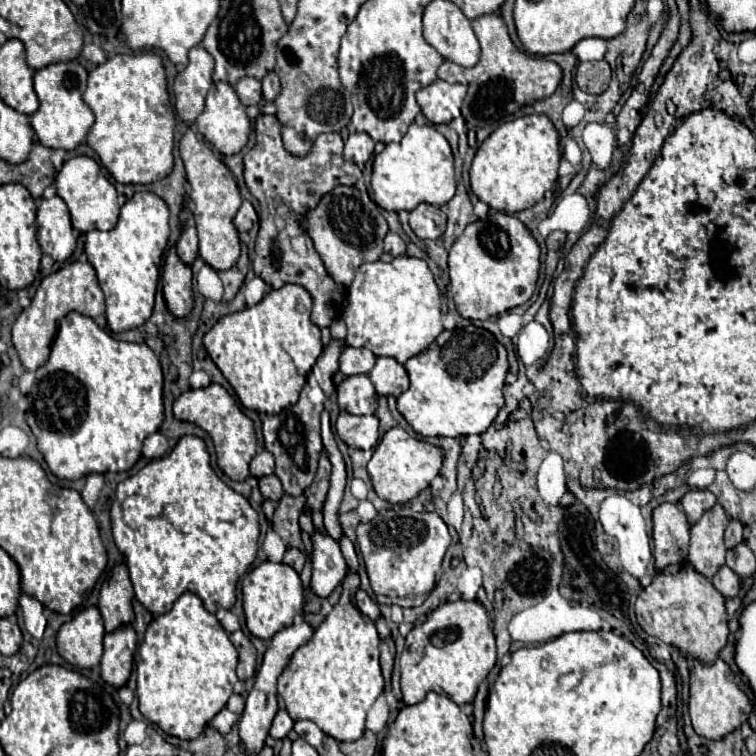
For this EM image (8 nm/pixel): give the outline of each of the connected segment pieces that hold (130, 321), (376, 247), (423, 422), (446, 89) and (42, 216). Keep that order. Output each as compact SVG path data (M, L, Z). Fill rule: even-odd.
M139 192L131 200L127 200L121 208L119 222L113 230L87 232L85 254L89 258L89 264L95 268L99 286L105 294L107 304L105 314L111 332L133 330L149 320L159 284L159 264L167 240L169 240L169 210L167 204L151 192Z
M337 186L333 192L325 194L317 208L305 214L301 228L313 240L329 276L345 288L351 286L353 274L361 264L379 260L383 254L383 238L389 232L379 206L369 196L363 196L355 186Z
M455 330L443 346L433 342L425 352L409 358L405 370L411 386L397 398L397 408L421 436L483 434L503 406L507 350L487 330L469 334Z
M435 80L417 92L417 104L431 124L449 124L455 116L459 116L465 92L467 90L461 84Z
M59 196L43 198L37 208L37 240L43 254L53 260L67 260L75 250L71 216Z

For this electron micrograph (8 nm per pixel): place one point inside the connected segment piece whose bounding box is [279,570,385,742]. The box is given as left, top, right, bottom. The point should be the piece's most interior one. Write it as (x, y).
(332, 680)

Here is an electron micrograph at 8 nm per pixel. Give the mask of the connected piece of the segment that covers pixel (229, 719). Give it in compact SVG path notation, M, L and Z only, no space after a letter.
M223 708L215 718L213 718L213 726L221 732L221 734L227 734L229 730L231 730L231 726L237 722L237 714L233 714L233 712L229 712L227 708Z

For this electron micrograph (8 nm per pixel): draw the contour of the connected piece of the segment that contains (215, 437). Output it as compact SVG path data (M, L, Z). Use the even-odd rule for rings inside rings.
M209 384L207 388L183 392L173 404L173 414L177 420L197 424L211 436L217 452L217 466L227 478L241 482L249 476L249 462L257 450L255 428L253 422L239 410L233 396L221 384Z

